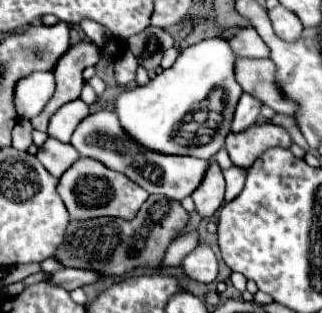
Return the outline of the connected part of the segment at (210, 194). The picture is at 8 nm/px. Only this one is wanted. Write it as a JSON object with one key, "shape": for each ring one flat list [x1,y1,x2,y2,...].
{"shape":[[211,160,209,170,205,172,205,178,201,180,201,186,197,186,197,190,191,194,197,206,197,212,209,218,223,204,223,194,225,194,223,172,217,166,217,162]]}

